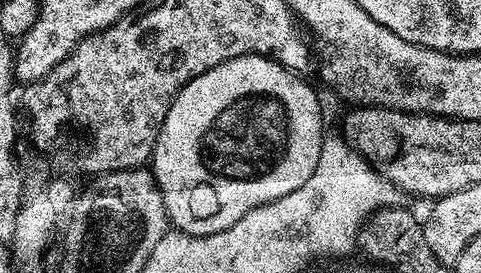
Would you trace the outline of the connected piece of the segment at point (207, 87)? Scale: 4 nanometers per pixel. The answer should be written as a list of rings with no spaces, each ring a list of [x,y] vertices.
[[[243,54],[192,78],[176,93],[152,150],[150,169],[160,189],[168,221],[181,234],[222,232],[246,212],[302,188],[318,164],[326,137],[320,98],[299,73],[261,54]]]

